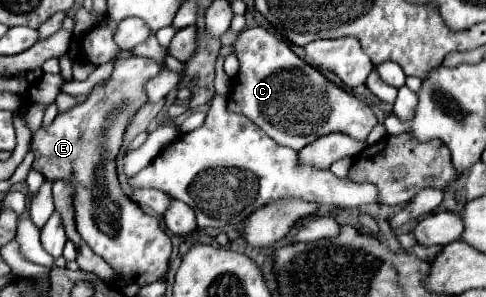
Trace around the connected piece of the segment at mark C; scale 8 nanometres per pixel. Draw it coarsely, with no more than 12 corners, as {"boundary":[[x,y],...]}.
{"boundary":[[248,28],[228,110],[302,150],[366,140],[372,108]]}

